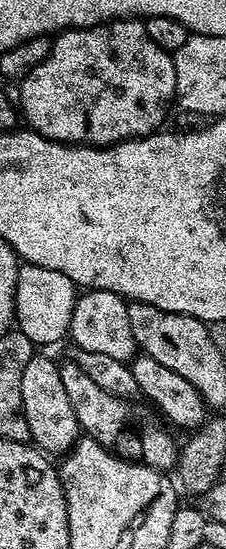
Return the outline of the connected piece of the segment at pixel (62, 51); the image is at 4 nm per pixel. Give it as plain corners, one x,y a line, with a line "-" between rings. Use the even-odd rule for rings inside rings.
132,17
112,19
110,23
100,23
97,27
76,27
70,31
58,32
49,44
47,56
29,74
22,76
18,84
20,87
19,95
17,94
17,107
21,112
22,122
30,130
44,135
47,139
53,139
56,143
110,147
116,143
124,143
126,139
142,139
144,135
150,135
164,126
163,118
167,115
167,106
172,106
175,98
175,60
150,40
145,22

